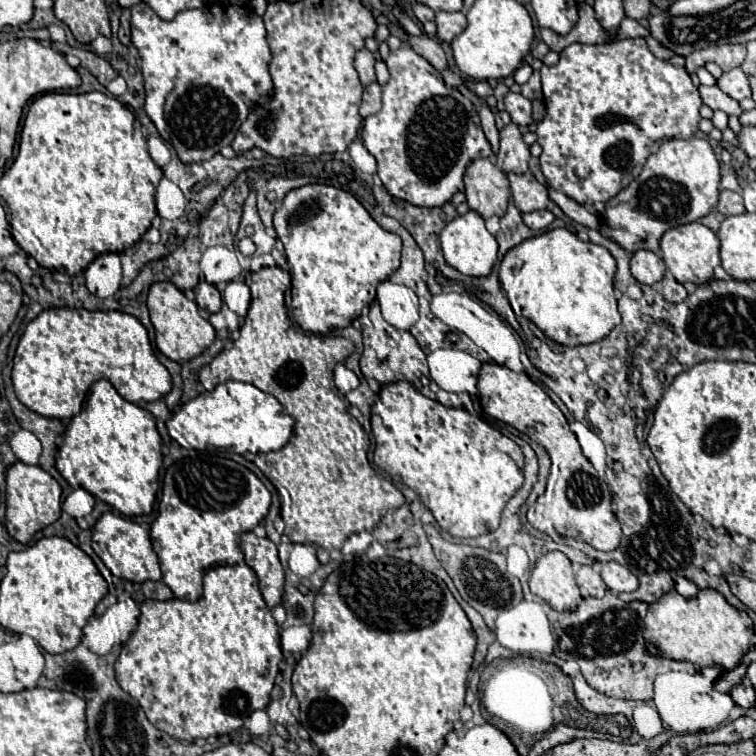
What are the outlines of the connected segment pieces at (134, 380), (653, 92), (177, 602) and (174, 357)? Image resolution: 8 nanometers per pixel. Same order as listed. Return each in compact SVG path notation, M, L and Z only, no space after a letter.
M63 307L43 311L27 325L13 359L13 387L17 399L27 409L49 419L71 419L79 413L89 387L99 379L107 379L117 389L117 393L131 403L157 401L171 391L169 371L153 355L147 329L133 315L119 311L87 311Z
M623 39L623 41L617 41L617 43L607 43L607 45L583 45L583 43L573 43L569 47L565 47L561 53L559 53L559 63L553 65L553 67L547 67L543 65L541 67L541 85L543 85L543 101L545 101L545 107L547 107L547 115L545 119L537 125L537 143L541 145L543 153L539 157L539 167L541 167L541 173L545 175L545 179L549 181L549 187L551 189L557 189L557 191L563 191L567 197L571 197L573 201L581 203L581 205L589 205L597 215L599 219L603 219L603 209L605 209L605 203L617 195L617 191L623 191L643 169L647 157L651 153L655 153L663 141L669 141L669 139L689 139L693 137L693 133L697 131L697 125L701 121L701 115L699 115L699 107L701 107L701 97L699 97L699 91L697 87L691 83L691 77L689 73L685 71L685 67L677 67L677 65L671 65L669 61L663 61L663 59L657 59L649 49L647 49L647 43L645 39Z
M245 563L239 565L219 565L219 567L211 567L205 573L205 581L203 581L203 595L199 597L199 601L189 603L189 601L181 601L181 599L171 599L171 601L145 601L141 603L141 615L139 615L139 625L133 631L133 635L129 637L127 643L123 643L123 649L117 657L115 663L115 675L117 675L117 683L121 685L121 689L125 693L129 693L131 697L135 697L141 705L141 709L145 711L147 719L159 729L165 731L167 735L171 735L173 739L181 739L181 741L193 741L197 737L207 739L211 735L225 735L231 731L237 731L243 727L243 721L257 709L265 709L269 703L269 695L271 689L275 685L275 677L279 673L279 661L283 659L281 653L281 641L279 641L279 625L275 623L275 619L271 617L271 609L265 605L259 585L257 585L257 575L251 567L247 567Z
M155 283L149 291L147 307L151 323L155 327L155 345L171 361L189 361L201 355L215 341L215 329L211 327L211 323L199 315L199 307L193 301L189 301L173 283Z

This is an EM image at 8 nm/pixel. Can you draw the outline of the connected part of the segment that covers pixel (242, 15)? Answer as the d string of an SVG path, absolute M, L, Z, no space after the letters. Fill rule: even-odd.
M137 3L131 7L131 43L137 47L141 57L141 73L147 93L145 111L161 137L175 147L183 163L211 159L221 147L231 145L249 111L273 93L267 31L263 19L249 7L223 7L209 3L201 9L181 11L173 21L163 21L149 5Z

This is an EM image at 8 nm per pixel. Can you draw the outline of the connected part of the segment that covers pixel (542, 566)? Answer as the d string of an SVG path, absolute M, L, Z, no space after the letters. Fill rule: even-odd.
M551 551L537 561L529 587L533 595L545 599L555 611L573 611L581 597L571 561L561 551Z

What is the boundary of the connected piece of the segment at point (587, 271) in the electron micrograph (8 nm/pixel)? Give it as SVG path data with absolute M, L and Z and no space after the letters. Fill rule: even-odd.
M551 229L525 243L513 247L499 267L499 281L515 313L533 321L551 341L561 345L587 345L601 341L609 331L621 323L617 311L617 299L613 295L613 275L617 271L613 255L593 243L579 241L575 233L567 229Z

